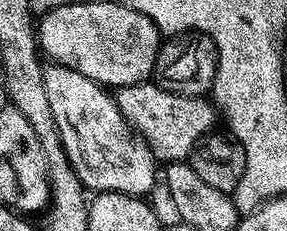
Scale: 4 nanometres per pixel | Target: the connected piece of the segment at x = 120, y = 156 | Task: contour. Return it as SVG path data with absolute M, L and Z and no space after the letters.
M53 62L44 66L43 87L63 151L85 189L95 193L118 191L136 197L148 195L158 182L157 159L122 116L115 97L76 69Z

